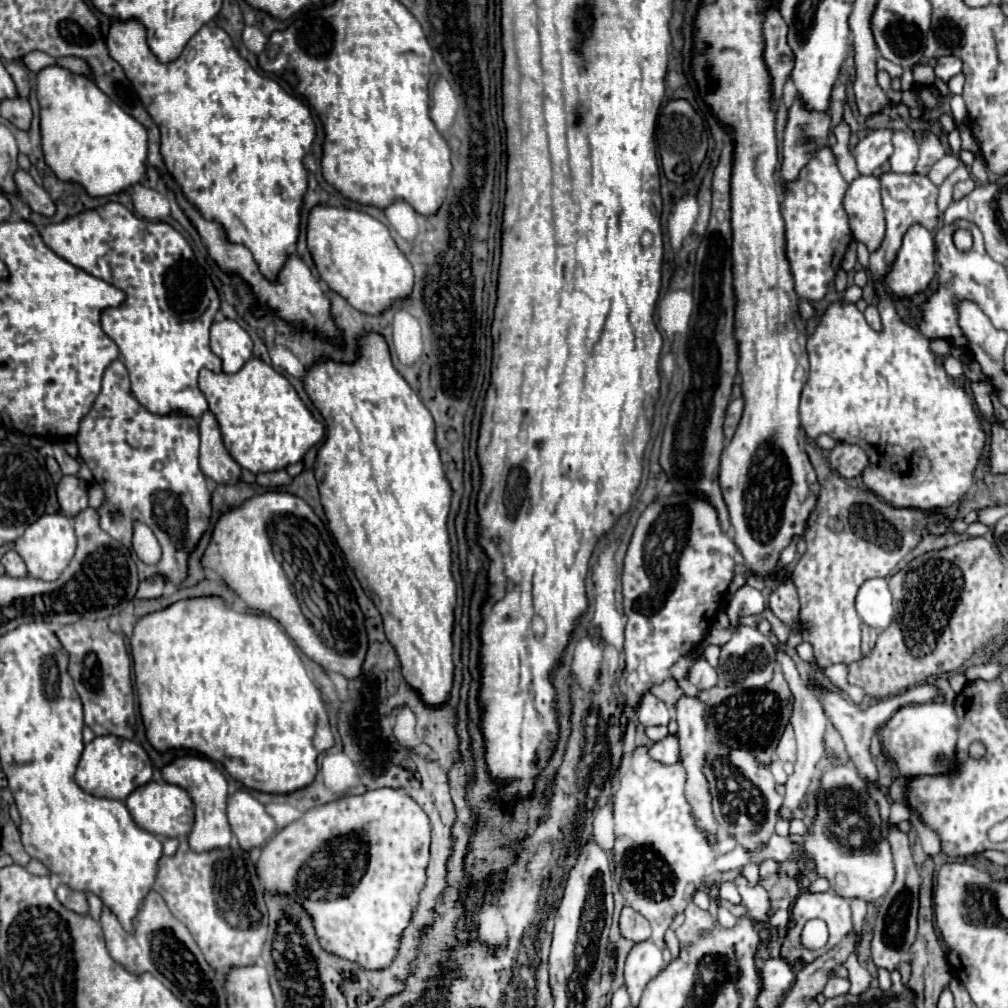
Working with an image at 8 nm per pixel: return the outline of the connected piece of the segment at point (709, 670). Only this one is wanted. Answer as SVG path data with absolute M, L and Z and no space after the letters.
M698 658L690 670L690 682L698 688L698 690L708 690L712 686L716 686L718 682L718 674L716 670L704 660L704 658Z

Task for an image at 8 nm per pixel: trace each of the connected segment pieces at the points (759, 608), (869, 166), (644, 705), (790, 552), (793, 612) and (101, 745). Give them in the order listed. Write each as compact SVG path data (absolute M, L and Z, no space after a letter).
M744 584L744 586L732 596L732 600L730 600L728 608L726 608L726 614L728 614L728 618L730 618L730 628L736 630L738 620L740 620L742 616L762 614L764 608L766 608L764 596L762 596L758 590L754 590L754 588L750 588L748 584Z
M892 130L868 132L852 150L860 174L874 174L892 154Z
M646 692L640 698L638 704L638 720L642 726L658 726L658 724L668 724L670 720L670 710L666 708L666 704L662 700L658 700L654 694Z
M798 536L790 542L788 548L782 550L782 556L780 556L780 568L786 568L788 564L794 562L794 556L796 556L796 542L798 542Z
M790 574L780 582L780 586L768 598L770 610L790 628L794 628L794 620L798 620L798 590L790 580Z
M96 736L90 744L86 744L76 770L76 784L84 792L112 800L126 800L136 790L136 786L144 786L150 780L152 762L146 750L134 740L126 740L120 736Z

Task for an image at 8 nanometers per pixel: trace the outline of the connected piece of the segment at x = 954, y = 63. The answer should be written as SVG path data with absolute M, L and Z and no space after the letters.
M942 56L942 58L938 58L938 62L934 66L934 72L940 80L948 82L950 78L954 78L956 74L962 72L962 62L954 56Z

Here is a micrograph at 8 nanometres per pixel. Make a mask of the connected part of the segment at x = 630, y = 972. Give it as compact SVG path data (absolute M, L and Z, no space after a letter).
M640 942L632 948L626 958L626 990L630 994L632 1006L638 1006L644 986L664 968L662 950L654 942Z

